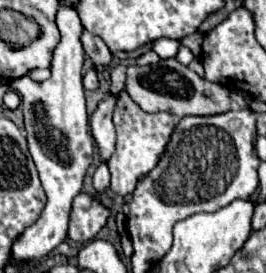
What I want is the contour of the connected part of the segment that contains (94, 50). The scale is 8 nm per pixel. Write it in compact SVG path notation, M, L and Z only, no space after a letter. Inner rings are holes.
M83 30L83 34L81 34L81 44L83 44L85 54L93 60L95 66L109 66L109 64L111 64L113 54L109 52L107 44L105 44L99 36Z

